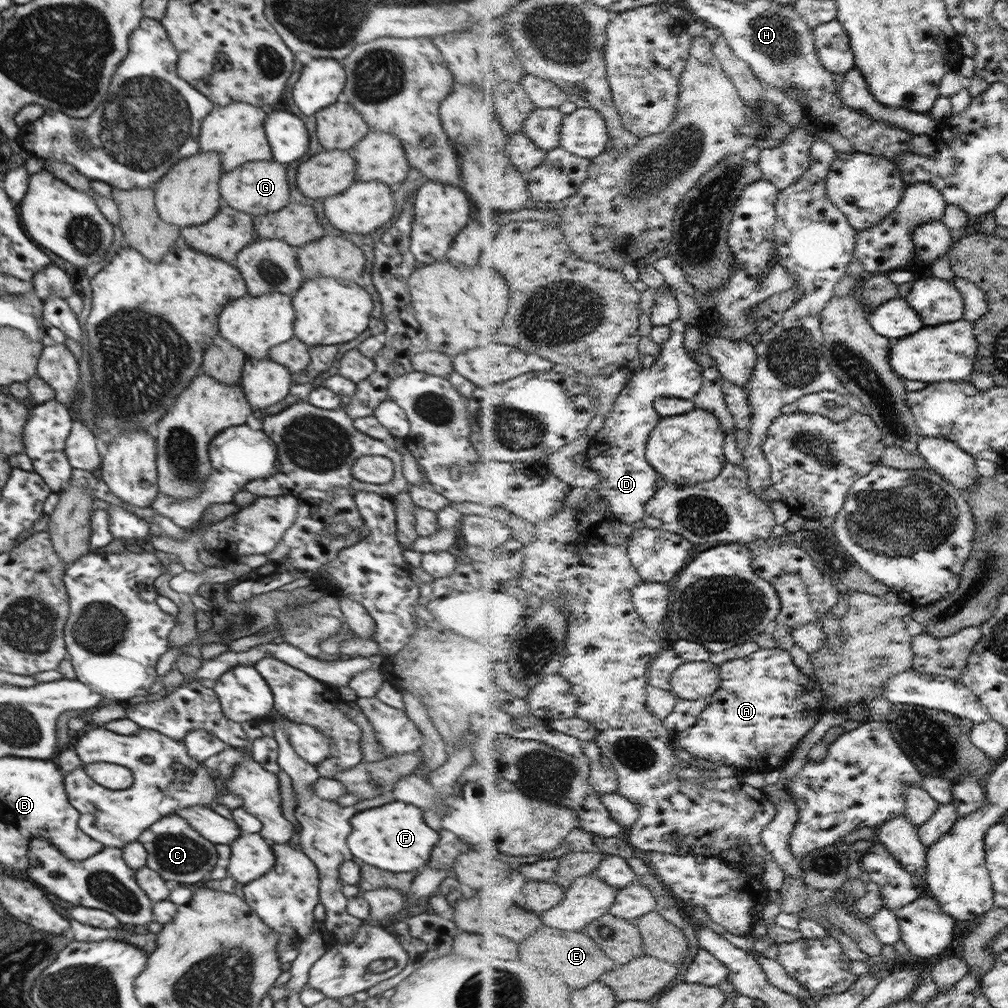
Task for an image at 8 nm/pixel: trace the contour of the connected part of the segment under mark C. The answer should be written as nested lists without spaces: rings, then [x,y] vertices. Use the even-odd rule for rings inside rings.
[[[176,814],[160,817],[138,837],[148,852],[146,865],[166,880],[182,884],[199,884],[209,878],[211,870],[221,863],[216,845],[194,830],[190,823]]]

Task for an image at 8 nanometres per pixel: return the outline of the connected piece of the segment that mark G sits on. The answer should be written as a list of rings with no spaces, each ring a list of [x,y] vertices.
[[[274,160],[246,162],[230,172],[223,172],[219,190],[224,205],[246,212],[253,218],[270,212],[278,212],[290,202],[290,190],[286,184],[286,168],[282,166],[282,163]]]

